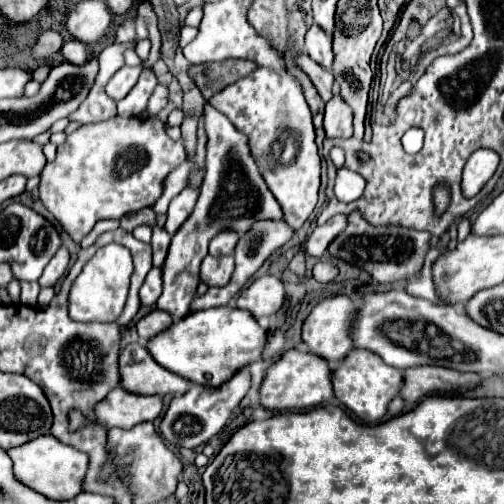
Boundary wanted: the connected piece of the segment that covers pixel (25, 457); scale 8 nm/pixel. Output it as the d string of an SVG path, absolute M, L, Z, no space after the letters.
M45 434L39 440L31 440L29 444L11 448L9 456L13 460L15 476L23 484L27 484L33 490L45 494L47 498L71 500L71 498L75 498L77 494L83 492L83 478L85 478L87 468L89 468L89 456L81 450L75 450L73 446L59 442L51 434Z

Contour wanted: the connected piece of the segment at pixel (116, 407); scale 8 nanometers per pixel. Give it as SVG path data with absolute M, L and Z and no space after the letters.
M115 388L101 400L95 408L97 422L109 428L131 428L139 422L155 420L161 414L161 396L143 396L127 392L125 388Z

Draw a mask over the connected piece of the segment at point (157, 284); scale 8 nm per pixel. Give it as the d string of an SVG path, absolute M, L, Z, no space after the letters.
M151 268L145 282L143 282L143 286L141 286L141 290L139 290L139 298L141 298L143 306L155 308L159 296L161 296L161 270Z

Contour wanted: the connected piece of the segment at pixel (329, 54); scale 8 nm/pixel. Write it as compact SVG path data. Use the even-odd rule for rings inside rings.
M313 24L307 30L305 36L305 50L309 52L309 56L313 60L317 60L321 66L325 66L327 70L331 70L331 62L333 62L333 50L331 50L331 36L325 34L323 28L319 28L317 24Z

